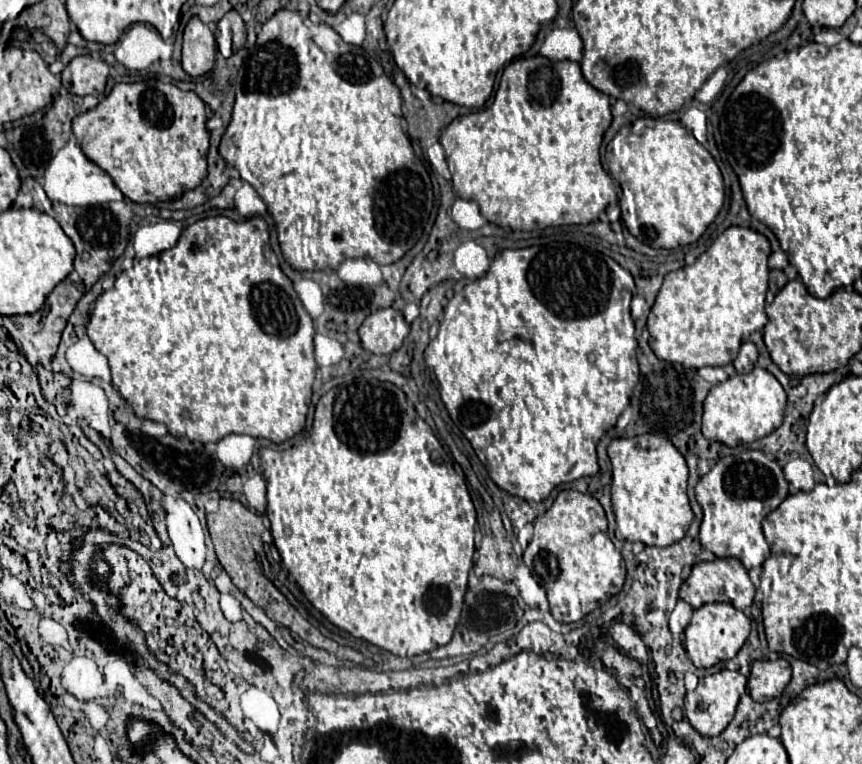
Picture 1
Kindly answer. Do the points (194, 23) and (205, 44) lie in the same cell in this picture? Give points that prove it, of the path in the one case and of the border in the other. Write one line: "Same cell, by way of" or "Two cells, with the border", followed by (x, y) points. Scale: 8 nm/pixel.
Same cell, by way of (205, 33)

